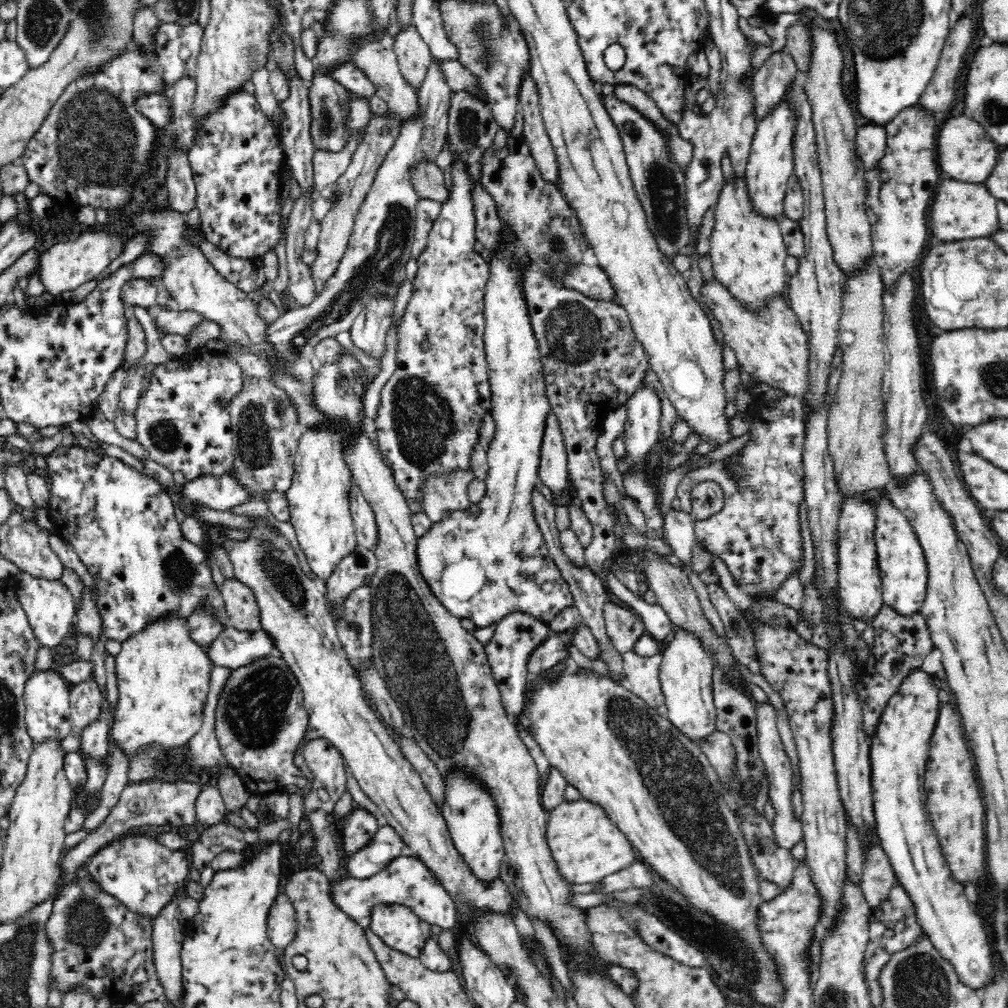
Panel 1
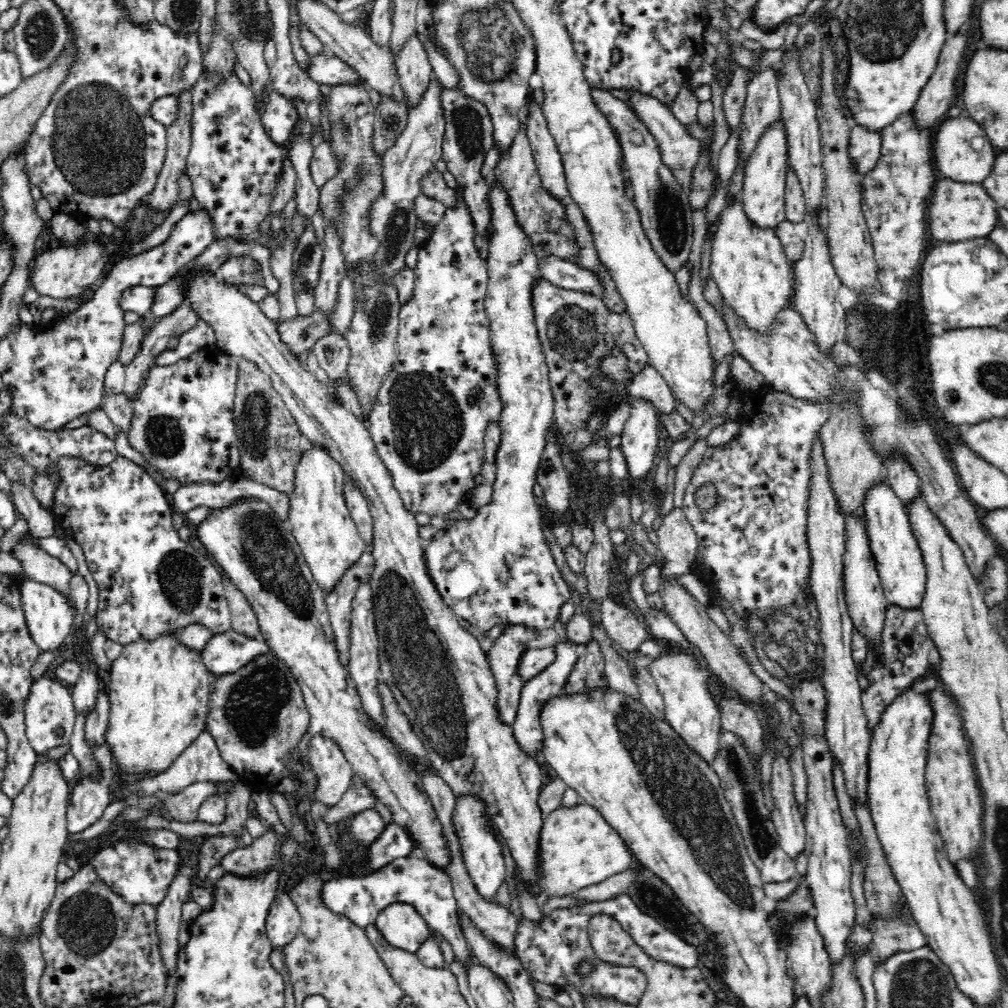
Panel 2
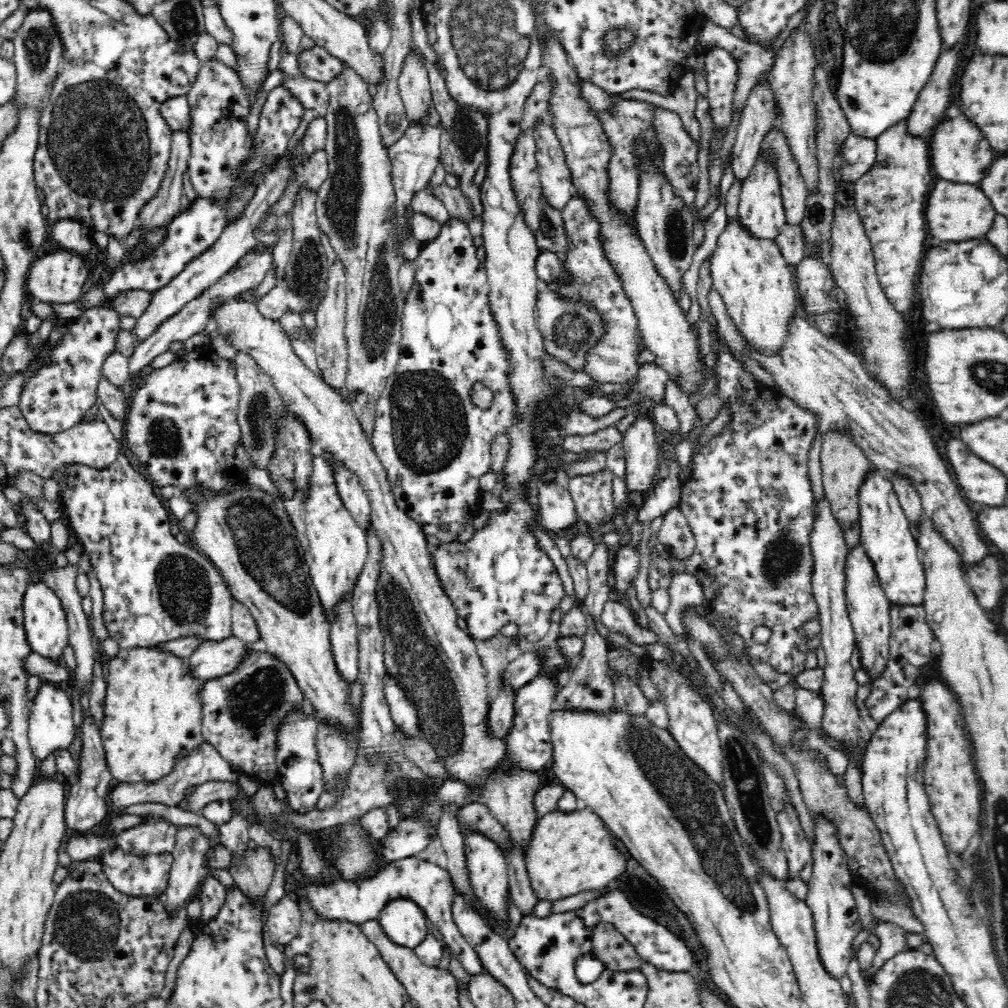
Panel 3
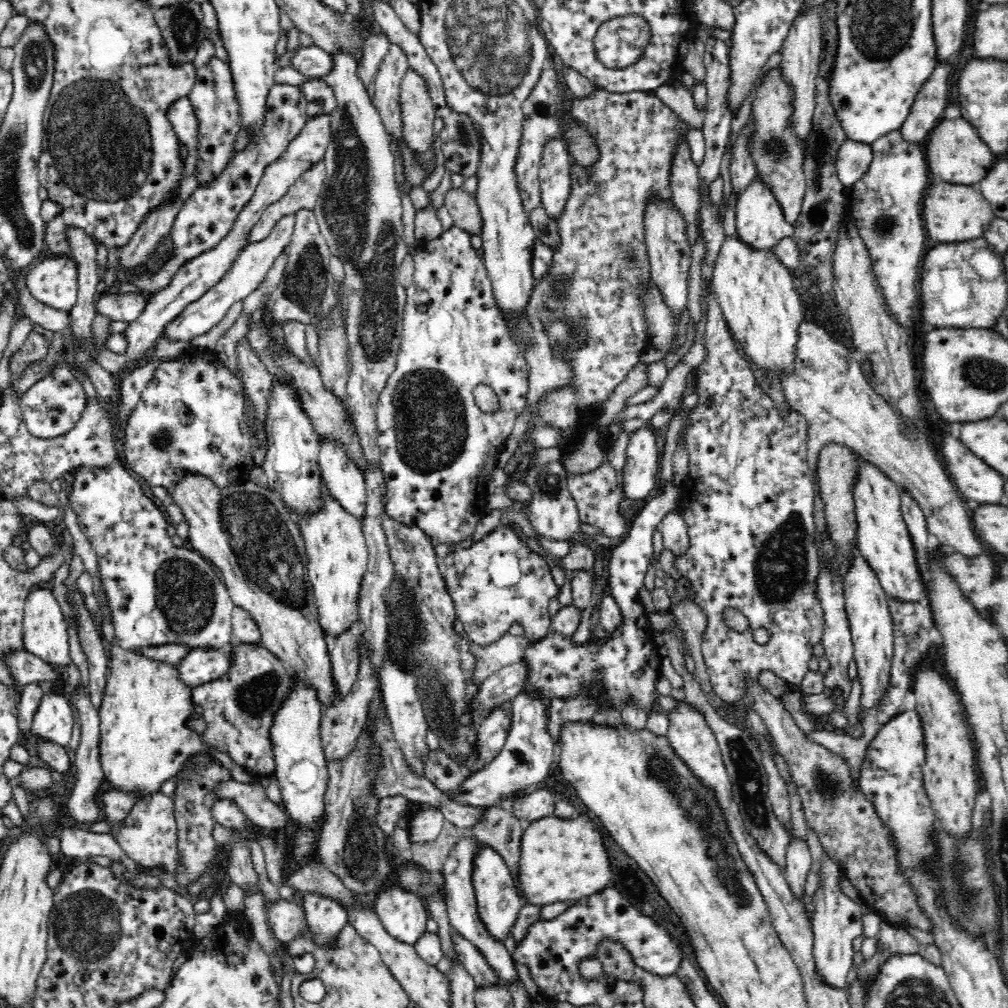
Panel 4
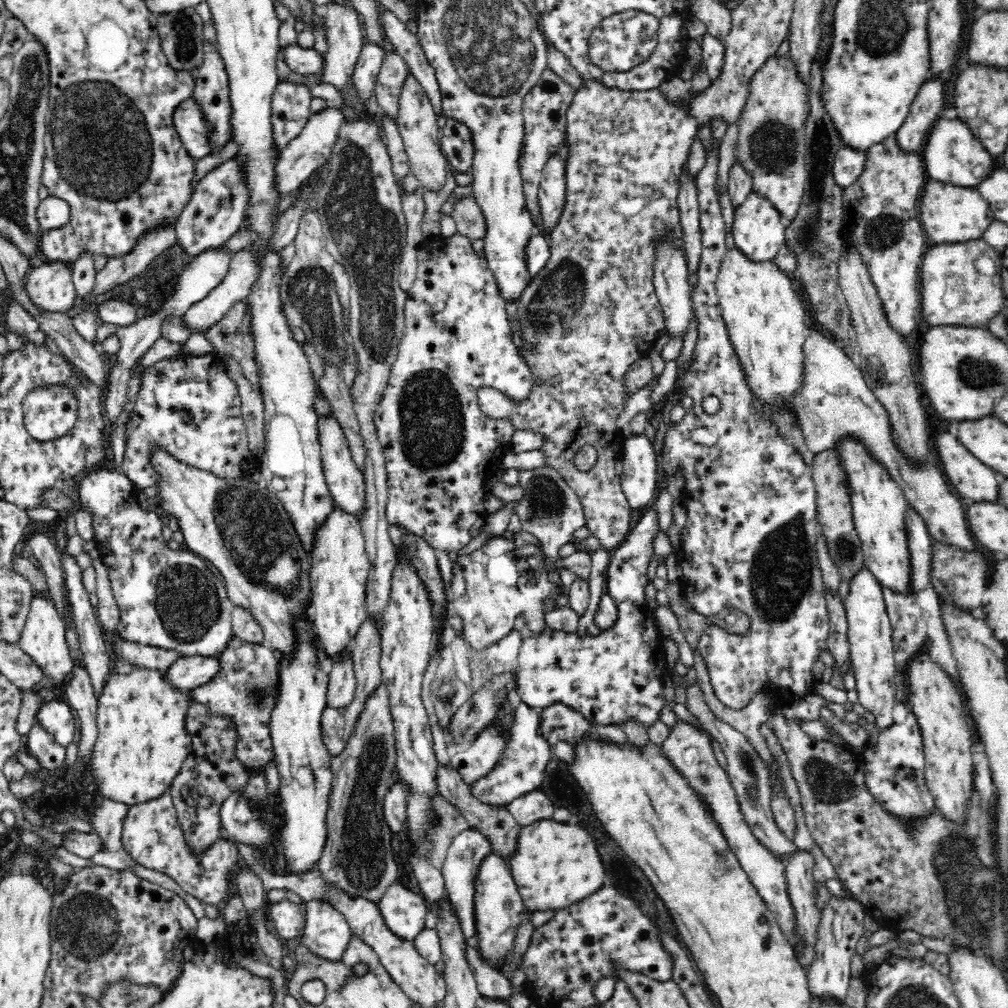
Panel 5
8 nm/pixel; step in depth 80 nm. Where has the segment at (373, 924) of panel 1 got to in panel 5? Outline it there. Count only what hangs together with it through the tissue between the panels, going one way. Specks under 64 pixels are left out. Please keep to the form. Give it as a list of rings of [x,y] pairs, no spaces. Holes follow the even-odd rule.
[[[399,881],[388,886],[384,894],[375,903],[390,932],[403,941],[413,941],[422,930],[426,929],[424,920],[426,920],[429,906],[426,904],[425,898],[414,893]]]

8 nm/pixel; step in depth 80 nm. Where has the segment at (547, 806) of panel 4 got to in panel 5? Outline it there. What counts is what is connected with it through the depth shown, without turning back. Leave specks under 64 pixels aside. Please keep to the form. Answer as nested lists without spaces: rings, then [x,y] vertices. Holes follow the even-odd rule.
[[[540,788],[515,798],[506,807],[523,827],[537,820],[552,819],[555,809],[552,800]]]

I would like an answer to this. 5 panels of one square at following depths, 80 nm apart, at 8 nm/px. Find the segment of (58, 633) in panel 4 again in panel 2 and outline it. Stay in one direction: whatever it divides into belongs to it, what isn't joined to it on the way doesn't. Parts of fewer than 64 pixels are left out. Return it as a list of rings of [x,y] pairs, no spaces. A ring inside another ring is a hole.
[[[27,576],[20,586],[20,599],[25,613],[27,626],[37,646],[41,651],[54,651],[68,638],[73,626],[76,610],[71,606],[71,600],[61,590],[57,590],[44,582],[36,582]]]

